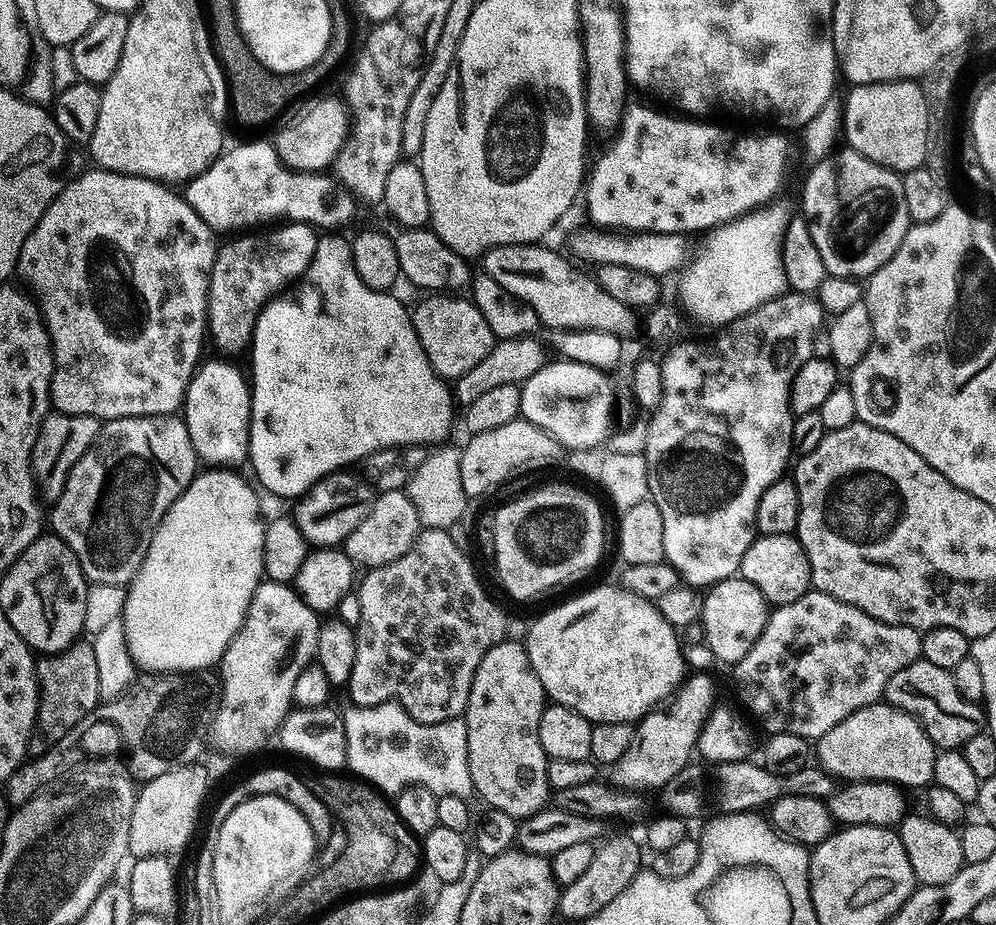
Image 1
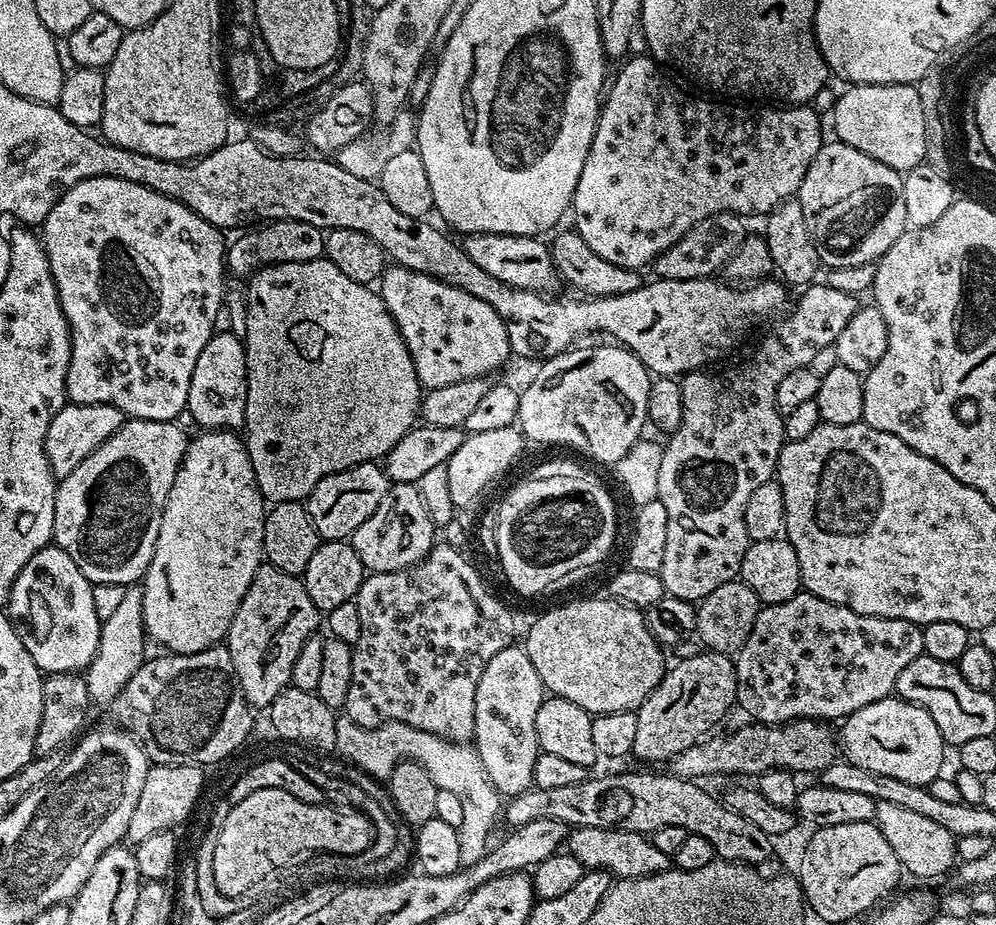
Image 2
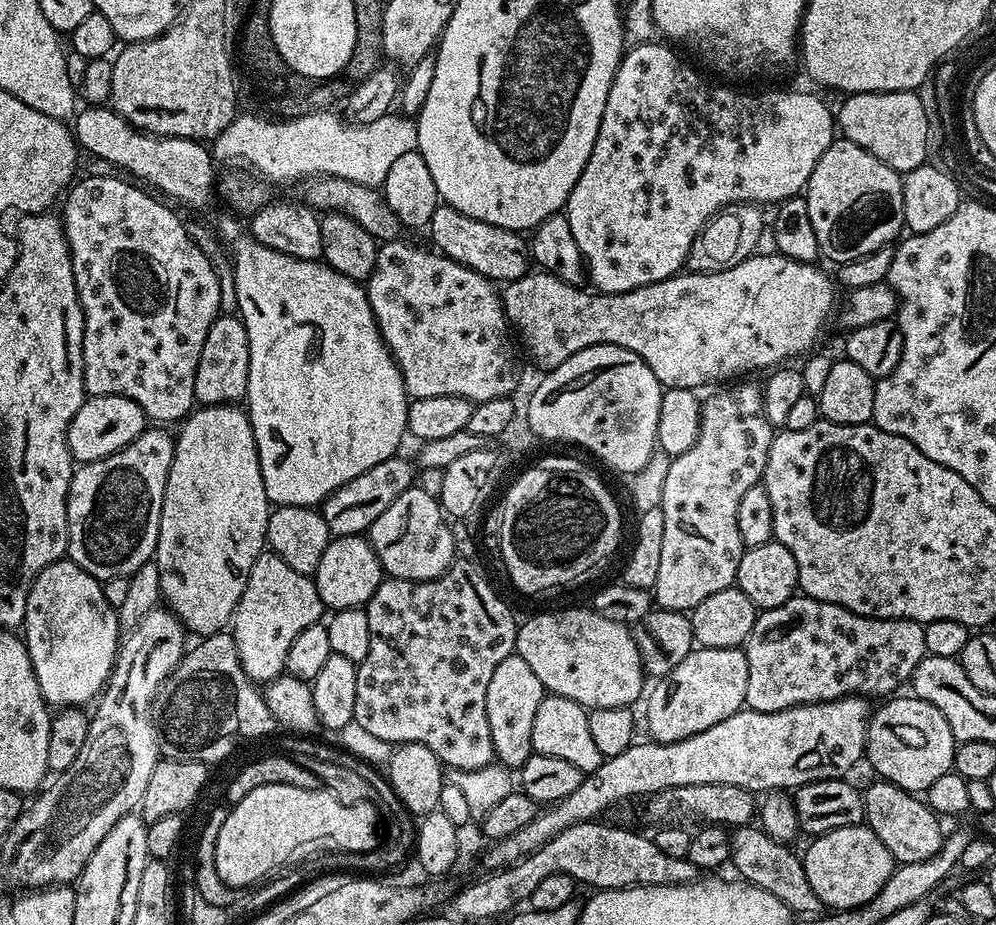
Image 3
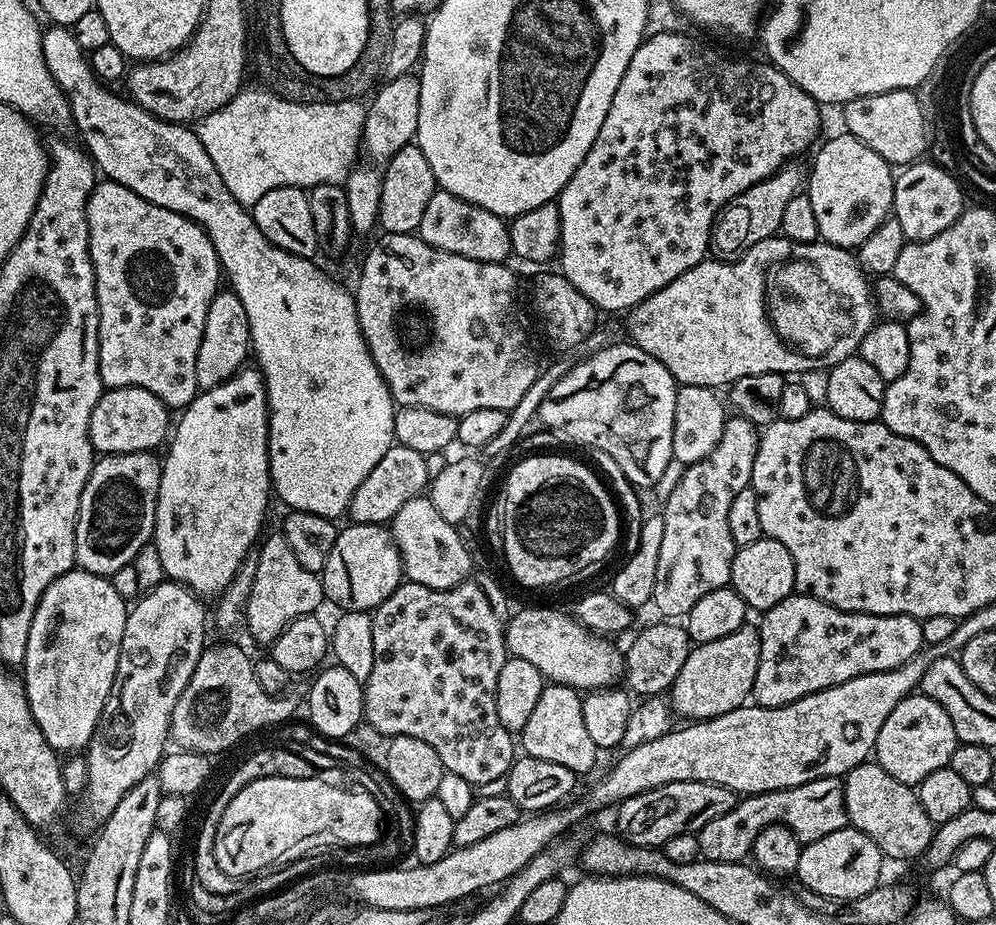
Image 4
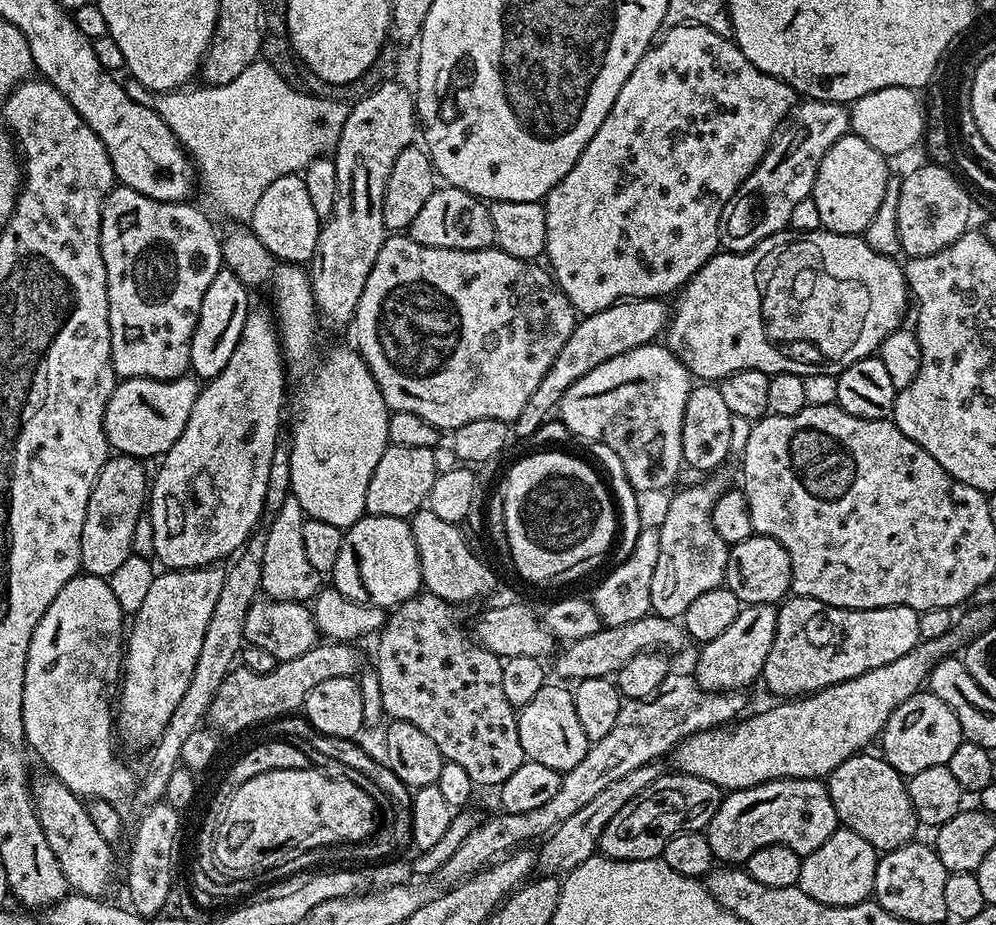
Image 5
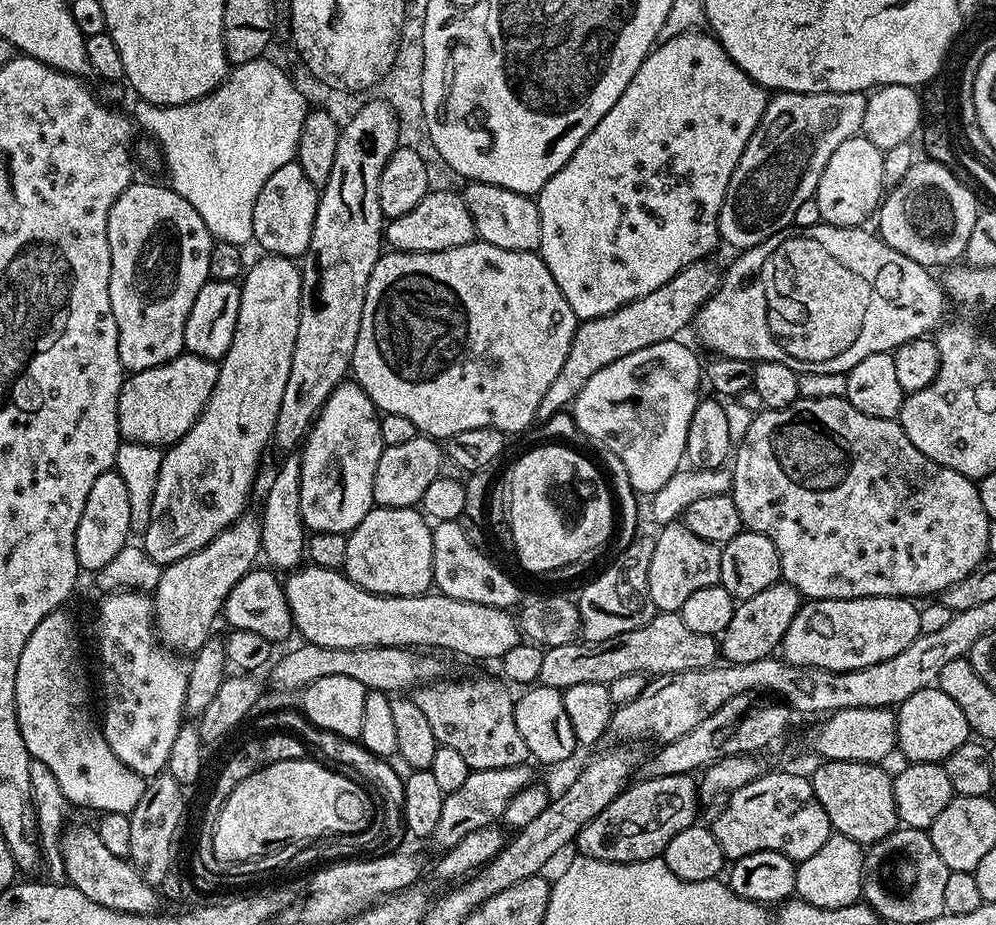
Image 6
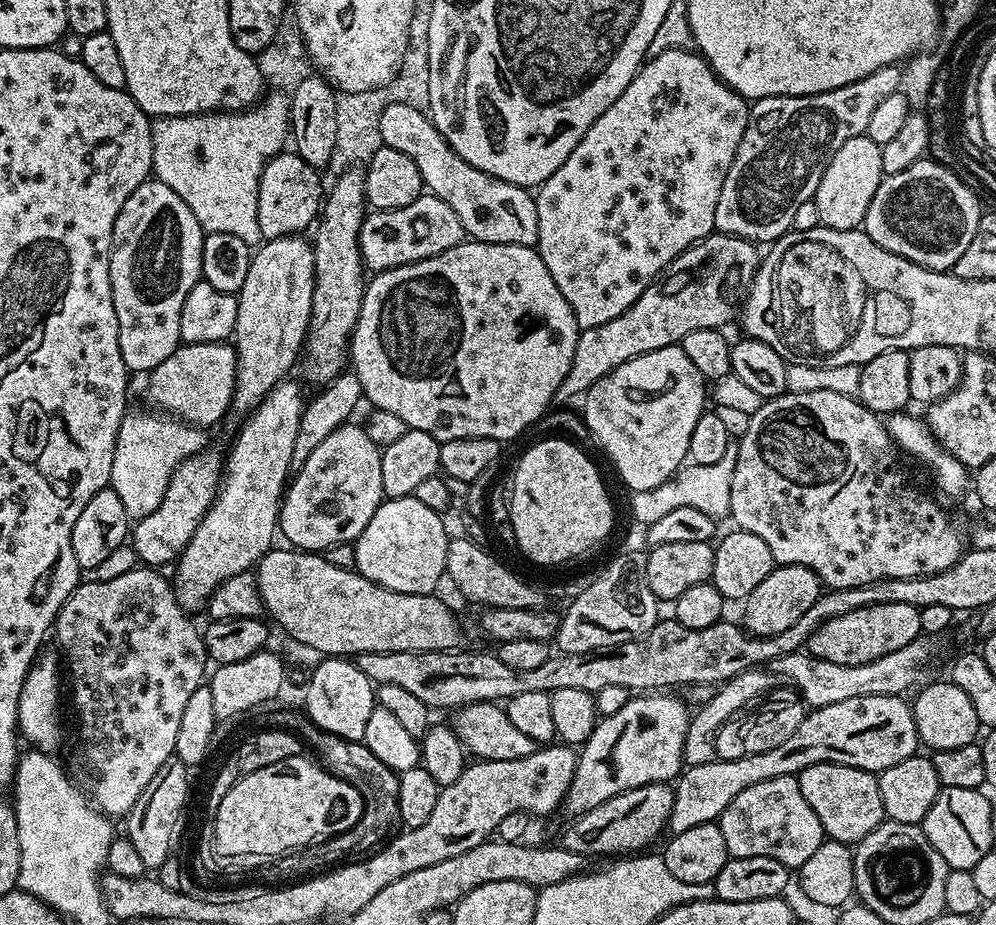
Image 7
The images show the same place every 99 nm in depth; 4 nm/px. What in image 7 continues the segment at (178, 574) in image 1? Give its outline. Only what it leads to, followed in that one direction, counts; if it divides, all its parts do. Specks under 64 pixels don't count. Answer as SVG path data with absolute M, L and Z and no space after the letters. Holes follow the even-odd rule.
M303 235L264 240L251 253L246 280L236 305L238 318L234 333L236 350L236 395L231 411L251 413L270 394L275 384L289 375L292 363L302 356L304 339L312 313L315 288L313 245ZM205 450L186 458L174 470L170 478L170 486L166 486L166 494L154 510L154 514L146 514L146 518L135 521L130 532L130 543L136 552L137 561L148 566L171 565L184 551L190 542L194 530L202 522L202 518L216 501L220 490L220 481L224 474L225 461L216 452Z

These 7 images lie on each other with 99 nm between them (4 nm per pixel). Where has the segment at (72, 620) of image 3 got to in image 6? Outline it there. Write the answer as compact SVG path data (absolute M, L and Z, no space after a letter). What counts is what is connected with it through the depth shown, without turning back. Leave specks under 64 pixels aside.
M57 610L46 614L38 626L34 626L34 634L26 642L22 650L22 658L18 658L18 674L14 682L16 695L16 713L18 726L22 734L22 742L26 742L26 750L33 760L42 762L58 778L58 787L66 794L69 805L89 808L95 814L113 812L128 816L138 806L144 793L145 777L137 775L110 750L101 725L92 717L92 704L88 701L88 676L84 673L84 664L80 661L80 640L76 637L76 624L64 613Z

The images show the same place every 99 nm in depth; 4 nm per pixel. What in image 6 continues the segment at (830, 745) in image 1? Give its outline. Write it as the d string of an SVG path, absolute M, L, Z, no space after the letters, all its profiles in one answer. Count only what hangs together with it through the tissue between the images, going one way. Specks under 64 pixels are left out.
M939 686L923 688L918 694L910 694L906 702L898 705L896 712L896 747L905 761L917 764L943 762L958 746L970 739L970 729L966 722L966 714Z

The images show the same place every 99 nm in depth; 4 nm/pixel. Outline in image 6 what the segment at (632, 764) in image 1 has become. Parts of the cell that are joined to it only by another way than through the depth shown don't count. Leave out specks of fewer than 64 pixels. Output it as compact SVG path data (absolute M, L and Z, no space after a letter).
M783 582L766 586L766 590L754 594L754 598L739 601L734 618L730 618L730 626L726 626L718 644L723 659L730 664L745 664L772 656L783 642L786 630L790 630L790 622L794 614L798 614L801 603L800 591Z

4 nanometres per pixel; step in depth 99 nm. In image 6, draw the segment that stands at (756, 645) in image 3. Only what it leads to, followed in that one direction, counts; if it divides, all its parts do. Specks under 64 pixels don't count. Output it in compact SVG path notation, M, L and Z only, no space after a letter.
M871 596L849 600L808 600L790 622L779 655L794 666L834 672L858 670L902 654L921 635L920 608L903 596Z

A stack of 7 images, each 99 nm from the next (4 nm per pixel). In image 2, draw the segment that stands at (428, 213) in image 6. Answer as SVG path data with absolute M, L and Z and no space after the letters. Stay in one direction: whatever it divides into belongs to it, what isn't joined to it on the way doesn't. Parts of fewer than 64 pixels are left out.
M473 232L463 237L462 247L471 261L481 270L486 270L486 274L498 278L498 282L506 282L522 290L548 294L553 291L551 288L558 284L558 273L549 245L545 241L543 244L542 241L543 239L534 236Z

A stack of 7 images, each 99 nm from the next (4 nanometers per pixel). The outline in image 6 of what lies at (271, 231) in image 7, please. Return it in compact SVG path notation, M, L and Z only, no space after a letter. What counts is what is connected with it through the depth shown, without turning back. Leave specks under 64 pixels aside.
M298 162L274 170L266 178L266 186L254 202L252 215L252 238L264 247L265 253L289 258L303 257L310 246L311 231L314 230L314 218L318 210L320 192L306 178L306 170Z

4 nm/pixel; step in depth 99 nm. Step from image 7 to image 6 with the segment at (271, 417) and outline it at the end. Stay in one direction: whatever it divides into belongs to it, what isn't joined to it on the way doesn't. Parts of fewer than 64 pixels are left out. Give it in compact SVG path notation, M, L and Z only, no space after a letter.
M245 514L225 532L220 532L206 546L202 546L202 550L167 565L161 571L160 581L152 596L156 635L160 643L177 654L195 654L213 635L212 623L221 615L230 590L234 590L236 583L252 571L260 555L259 519L255 515Z

